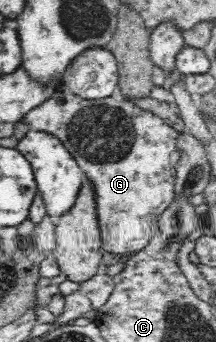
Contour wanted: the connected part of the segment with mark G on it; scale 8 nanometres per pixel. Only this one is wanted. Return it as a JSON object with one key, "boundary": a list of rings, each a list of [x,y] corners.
{"boundary":[[[59,89],[24,114],[19,121],[24,122],[31,131],[45,132],[59,140],[83,170],[84,177],[91,183],[95,194],[103,253],[119,253],[124,258],[143,250],[149,240],[158,234],[158,217],[175,198],[175,169],[170,164],[179,134],[162,118],[117,96],[83,100],[69,90]]]}

